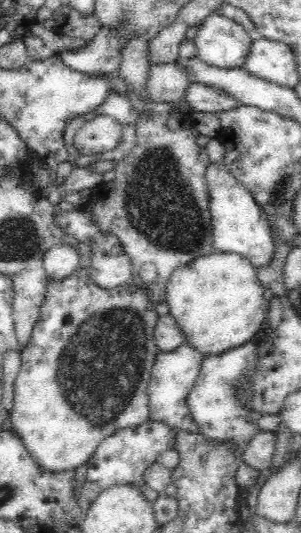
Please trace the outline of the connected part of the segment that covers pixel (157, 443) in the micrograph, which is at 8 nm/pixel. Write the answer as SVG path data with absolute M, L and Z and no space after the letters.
M148 420L138 427L128 427L128 429L119 429L113 435L106 437L98 447L95 448L90 459L88 459L88 469L86 481L80 489L79 506L86 513L92 501L98 497L100 491L112 487L112 485L122 485L130 483L140 489L141 493L148 501L154 501L158 497L156 491L150 489L145 484L144 472L151 466L156 459L168 450L176 449L176 433L178 431L166 423Z

